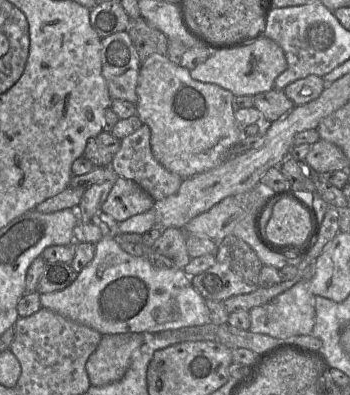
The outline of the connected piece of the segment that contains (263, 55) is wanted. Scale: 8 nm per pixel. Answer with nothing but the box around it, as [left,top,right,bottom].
[190,36,286,97]

